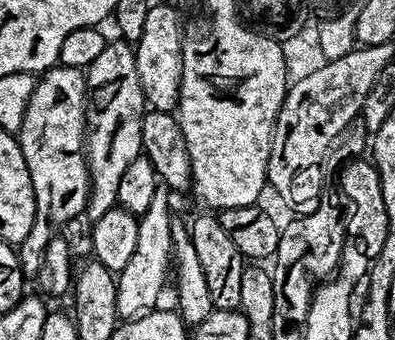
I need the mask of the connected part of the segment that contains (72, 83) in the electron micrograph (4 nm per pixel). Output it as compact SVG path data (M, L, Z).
M60 64L37 78L35 92L27 100L19 141L27 172L31 172L31 188L35 188L35 224L16 247L21 270L27 276L41 272L43 256L50 240L64 222L81 218L89 199L89 165L85 162L85 107L87 91L85 70Z

